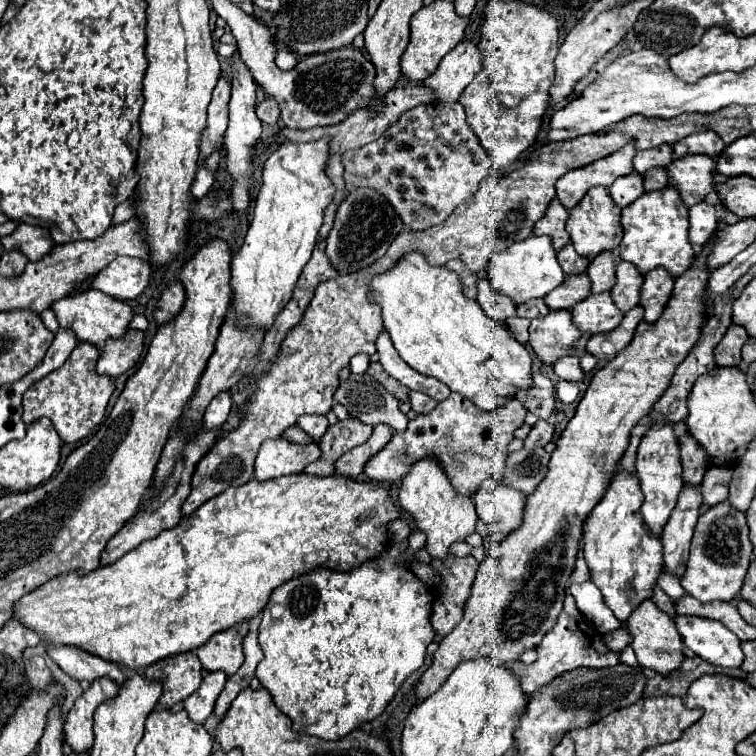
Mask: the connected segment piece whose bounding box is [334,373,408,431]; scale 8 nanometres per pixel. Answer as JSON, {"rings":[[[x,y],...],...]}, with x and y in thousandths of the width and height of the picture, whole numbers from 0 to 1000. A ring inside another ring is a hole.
{"rings":[[[463,493],[455,507],[447,509],[442,530],[455,536],[458,544],[481,560],[511,560],[521,570],[532,570],[540,562],[540,552],[529,544],[529,530],[516,522],[500,504]]]}

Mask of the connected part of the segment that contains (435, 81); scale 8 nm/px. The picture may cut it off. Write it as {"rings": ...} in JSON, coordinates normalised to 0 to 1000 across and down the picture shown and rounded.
{"rings":[[[611,54],[606,57],[579,86],[579,91],[561,104],[561,115],[571,118],[574,128],[579,136],[603,136],[608,123],[616,118],[616,112],[627,104],[627,99],[632,97],[632,91],[638,89],[638,78],[632,75],[632,65],[630,65],[630,57],[619,57],[619,54]]]}

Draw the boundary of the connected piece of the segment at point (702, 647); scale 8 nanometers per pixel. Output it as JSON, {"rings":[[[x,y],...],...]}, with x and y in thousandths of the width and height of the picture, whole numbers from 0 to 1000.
{"rings":[[[894,816],[894,832],[899,835],[905,853],[931,874],[966,885],[981,880],[984,864],[979,848],[958,827],[929,816]]]}

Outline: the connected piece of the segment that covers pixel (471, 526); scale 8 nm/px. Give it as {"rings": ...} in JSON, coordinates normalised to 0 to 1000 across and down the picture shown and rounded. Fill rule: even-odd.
{"rings":[[[561,604],[553,612],[548,612],[542,623],[532,631],[529,668],[548,684],[550,697],[566,708],[563,726],[574,739],[587,742],[587,737],[593,737],[593,724],[598,718],[614,716],[616,708],[630,702],[632,681],[630,681],[624,657],[616,657],[601,649],[585,615],[571,604]]]}

